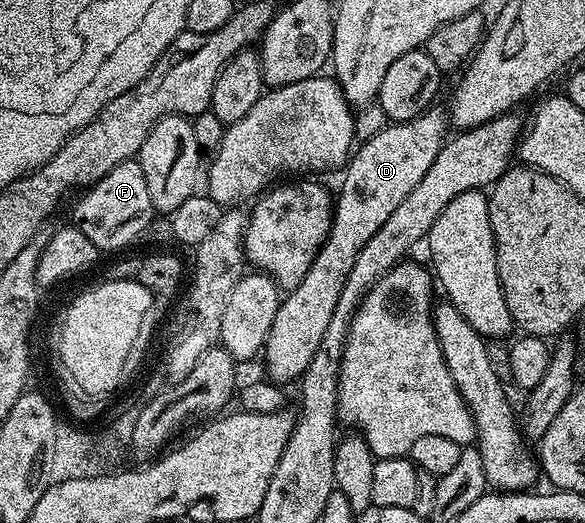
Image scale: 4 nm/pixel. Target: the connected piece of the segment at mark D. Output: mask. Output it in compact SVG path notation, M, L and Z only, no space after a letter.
M430 107L410 121L386 124L379 135L360 142L352 150L344 166L345 178L341 181L341 194L338 192L333 206L333 226L329 235L321 242L321 250L315 255L307 275L282 300L277 309L275 323L265 340L263 358L268 380L274 383L296 382L307 371L315 351L323 343L323 331L335 315L335 303L343 295L343 283L359 259L359 251L367 247L367 239L387 223L391 211L411 195L419 179L427 175L435 155L444 147L447 140L445 125L447 113L444 108Z

